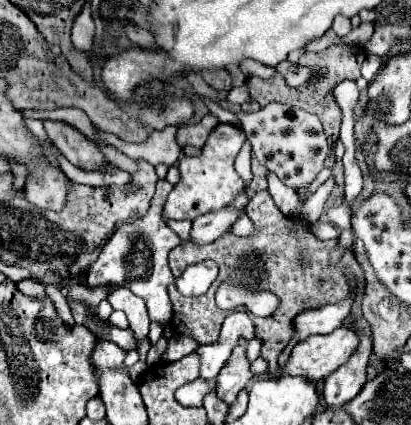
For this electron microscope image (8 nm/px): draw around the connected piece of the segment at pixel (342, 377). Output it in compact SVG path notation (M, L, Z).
M352 324L352 330L360 338L356 352L348 358L346 364L342 364L342 368L332 372L324 380L322 396L329 408L342 407L350 402L360 392L360 388L366 384L366 366L372 354L372 336L356 324Z

